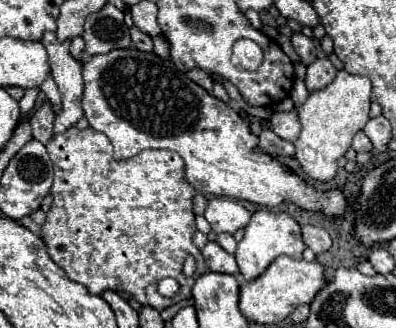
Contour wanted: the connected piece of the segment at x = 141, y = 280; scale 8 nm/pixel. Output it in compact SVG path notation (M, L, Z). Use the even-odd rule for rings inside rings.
M70 127L68 131L52 137L46 149L56 167L52 185L54 203L46 215L46 223L42 225L42 239L50 259L62 267L72 281L82 283L94 295L102 295L106 289L124 289L138 303L150 305L158 311L176 305L182 299L190 299L194 281L206 273L206 263L200 249L192 243L192 235L196 233L192 199L196 191L184 179L184 163L180 155L174 151L148 149L128 161L116 161L110 151L112 143L108 137L90 127L84 131ZM188 255L192 255L198 263L194 277L186 277L182 273ZM164 277L174 277L182 285L180 295L166 299L156 291L156 283Z

